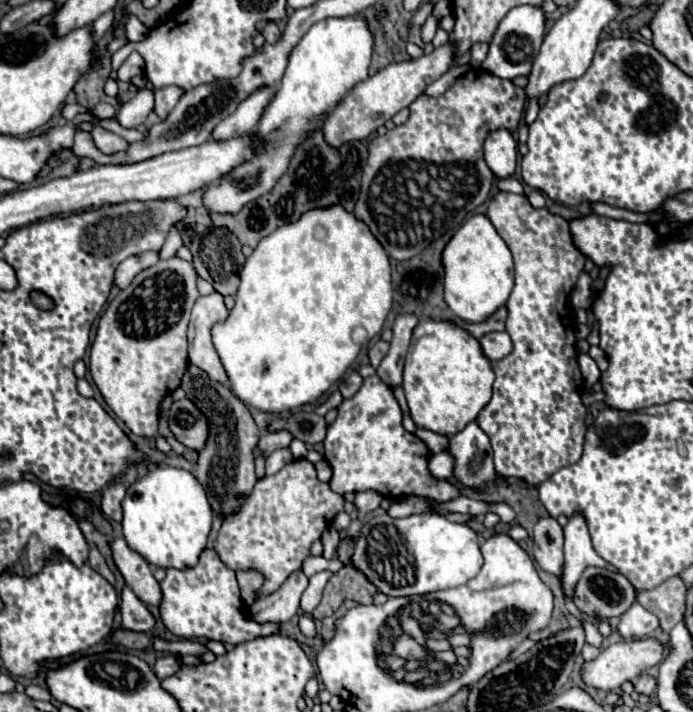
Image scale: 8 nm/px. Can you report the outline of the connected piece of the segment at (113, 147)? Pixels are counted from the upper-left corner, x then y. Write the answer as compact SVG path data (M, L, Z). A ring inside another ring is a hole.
M95 126L93 132L91 132L91 136L93 136L93 140L95 140L95 146L97 146L103 154L107 154L107 156L117 154L117 152L125 152L125 150L129 148L129 144L127 144L121 136L117 136L117 134L113 134L113 132L107 132L107 130L103 130L101 126Z

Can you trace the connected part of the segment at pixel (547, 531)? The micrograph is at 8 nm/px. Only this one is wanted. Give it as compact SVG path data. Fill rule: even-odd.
M551 516L541 518L533 528L535 542L535 560L537 564L555 576L563 570L563 528Z

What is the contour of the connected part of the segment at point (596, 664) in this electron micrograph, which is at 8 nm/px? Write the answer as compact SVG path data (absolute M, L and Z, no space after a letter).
M645 638L645 640L625 640L625 642L619 642L619 644L613 644L609 648L605 648L595 660L583 662L581 678L583 678L583 682L587 686L591 686L595 690L613 692L623 682L627 682L627 680L633 682L639 674L647 672L649 668L653 668L661 660L663 660L663 646L657 640L651 640L651 638Z

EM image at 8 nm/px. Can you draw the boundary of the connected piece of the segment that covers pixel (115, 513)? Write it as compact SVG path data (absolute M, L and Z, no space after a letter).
M113 482L103 488L103 498L101 506L107 516L111 516L115 522L121 522L123 512L121 512L121 502L125 498L125 486L121 482Z

